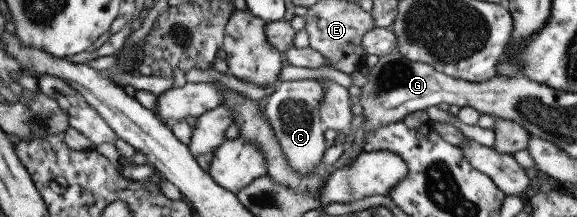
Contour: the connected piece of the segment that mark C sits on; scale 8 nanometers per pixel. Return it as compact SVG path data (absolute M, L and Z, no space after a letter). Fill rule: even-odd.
M304 79L280 82L275 85L273 92L266 96L263 114L281 153L287 159L287 164L299 175L315 172L315 167L319 165L329 144L322 136L324 126L318 117L319 105L324 94L321 83L314 79Z

